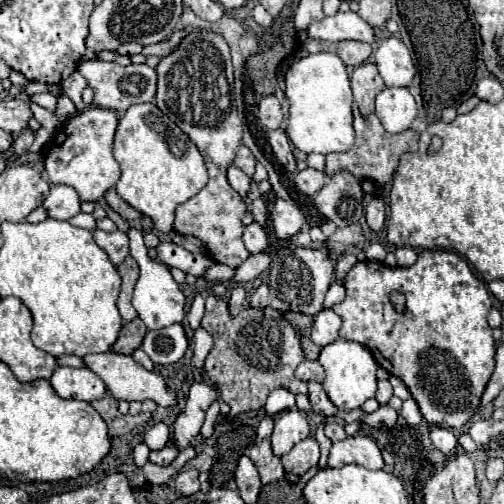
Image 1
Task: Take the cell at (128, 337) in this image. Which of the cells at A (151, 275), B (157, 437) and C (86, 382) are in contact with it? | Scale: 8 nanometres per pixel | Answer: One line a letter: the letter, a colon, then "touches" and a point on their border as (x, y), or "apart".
A: touches (143, 323)
B: apart
C: apart

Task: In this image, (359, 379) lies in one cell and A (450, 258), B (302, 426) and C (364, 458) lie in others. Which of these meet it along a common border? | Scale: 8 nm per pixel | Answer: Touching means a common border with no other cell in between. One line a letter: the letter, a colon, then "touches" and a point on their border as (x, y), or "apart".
A: touches (363, 345)
B: apart
C: apart

